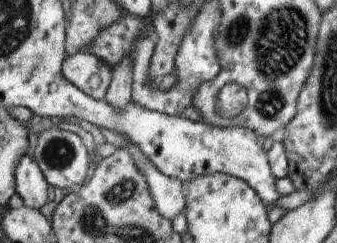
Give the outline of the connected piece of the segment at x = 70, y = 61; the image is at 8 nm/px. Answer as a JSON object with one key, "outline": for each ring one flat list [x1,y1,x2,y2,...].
{"outline":[[84,50,65,57,60,73,68,83,95,100,103,99,111,80,111,67]]}

